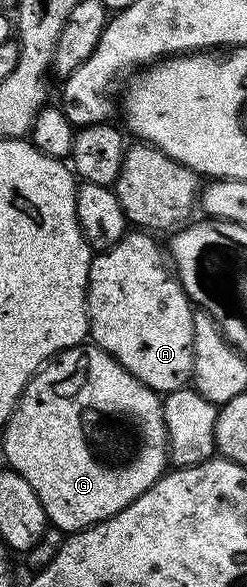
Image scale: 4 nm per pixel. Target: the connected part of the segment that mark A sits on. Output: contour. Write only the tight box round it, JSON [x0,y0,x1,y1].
[85,232,194,393]

